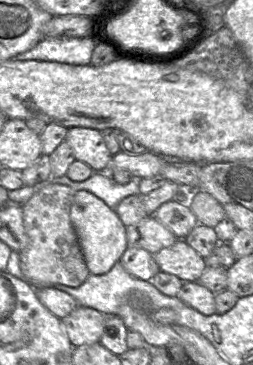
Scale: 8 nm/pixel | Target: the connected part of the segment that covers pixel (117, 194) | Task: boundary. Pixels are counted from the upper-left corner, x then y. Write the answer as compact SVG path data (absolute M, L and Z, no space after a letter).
M95 172L83 182L71 181L66 176L52 177L49 181L67 185L75 191L87 191L104 201L115 211L117 205L126 197L139 194L139 183L142 178L133 177L128 184L118 184L107 172Z

